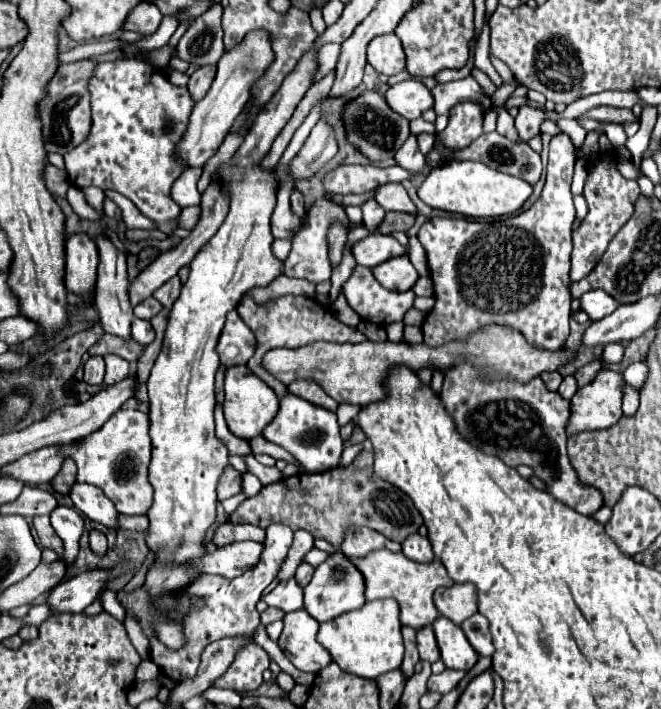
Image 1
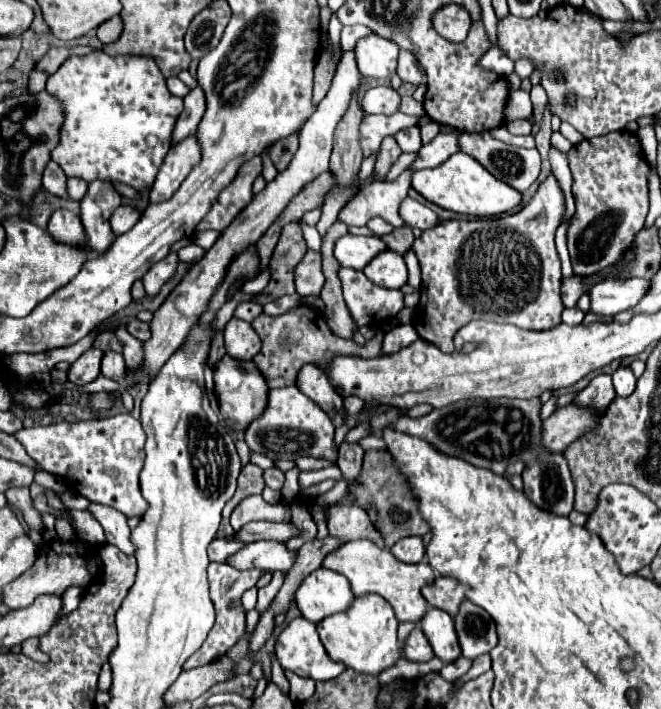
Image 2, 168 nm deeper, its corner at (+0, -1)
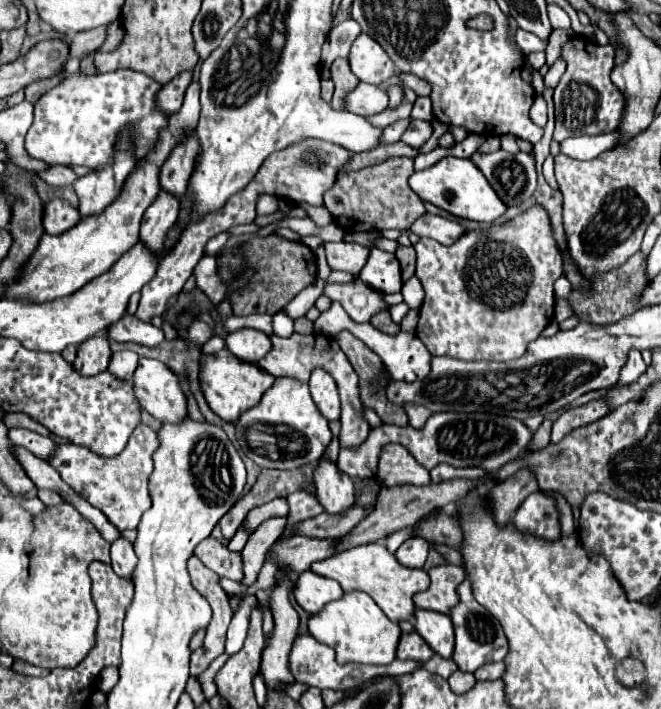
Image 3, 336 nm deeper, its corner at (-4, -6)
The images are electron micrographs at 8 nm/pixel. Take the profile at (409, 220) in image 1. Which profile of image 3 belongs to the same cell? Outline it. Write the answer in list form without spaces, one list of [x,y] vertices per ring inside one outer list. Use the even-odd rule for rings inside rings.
[[[400,246],[396,248],[396,258],[402,266],[402,278],[408,280],[410,276],[414,276],[414,270],[416,270],[416,252],[412,246]]]

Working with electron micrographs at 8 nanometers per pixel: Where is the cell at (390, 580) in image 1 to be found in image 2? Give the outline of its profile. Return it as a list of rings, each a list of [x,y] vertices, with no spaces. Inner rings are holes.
[[[356,539],[356,541],[348,541],[340,545],[340,549],[336,549],[332,555],[328,555],[322,561],[322,567],[344,575],[350,581],[352,593],[356,597],[364,593],[378,593],[380,597],[384,597],[392,605],[396,619],[400,623],[420,621],[428,609],[428,603],[424,601],[420,589],[434,581],[434,571],[430,569],[430,565],[428,563],[416,563],[416,565],[402,563],[396,557],[392,557],[388,549],[380,549],[376,543],[368,539]]]

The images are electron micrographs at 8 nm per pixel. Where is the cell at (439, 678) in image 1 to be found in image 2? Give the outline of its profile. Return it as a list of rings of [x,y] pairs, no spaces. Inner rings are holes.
[[[458,657],[456,661],[444,665],[442,671],[440,671],[440,675],[442,675],[446,681],[456,681],[456,679],[460,679],[460,677],[470,669],[470,665],[472,665],[472,661],[468,661],[466,657]]]

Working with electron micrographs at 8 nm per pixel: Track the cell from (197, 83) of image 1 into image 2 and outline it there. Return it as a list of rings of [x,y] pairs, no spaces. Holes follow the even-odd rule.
[[[196,87],[184,97],[184,111],[180,113],[172,131],[172,147],[196,133],[196,125],[200,123],[202,115],[204,115],[204,91]]]

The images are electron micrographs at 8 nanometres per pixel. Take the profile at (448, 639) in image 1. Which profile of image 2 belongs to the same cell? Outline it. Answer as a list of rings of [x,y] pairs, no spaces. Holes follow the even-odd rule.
[[[428,609],[426,615],[420,619],[420,627],[424,623],[424,635],[430,641],[434,655],[444,663],[460,657],[460,645],[456,641],[454,619],[444,613],[442,609]]]

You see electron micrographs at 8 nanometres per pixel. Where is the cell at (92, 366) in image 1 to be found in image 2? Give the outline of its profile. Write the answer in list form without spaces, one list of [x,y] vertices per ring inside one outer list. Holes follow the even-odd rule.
[[[88,349],[84,351],[72,365],[68,371],[68,381],[74,385],[86,385],[90,381],[94,381],[100,375],[100,359],[102,359],[102,351],[100,349]]]

